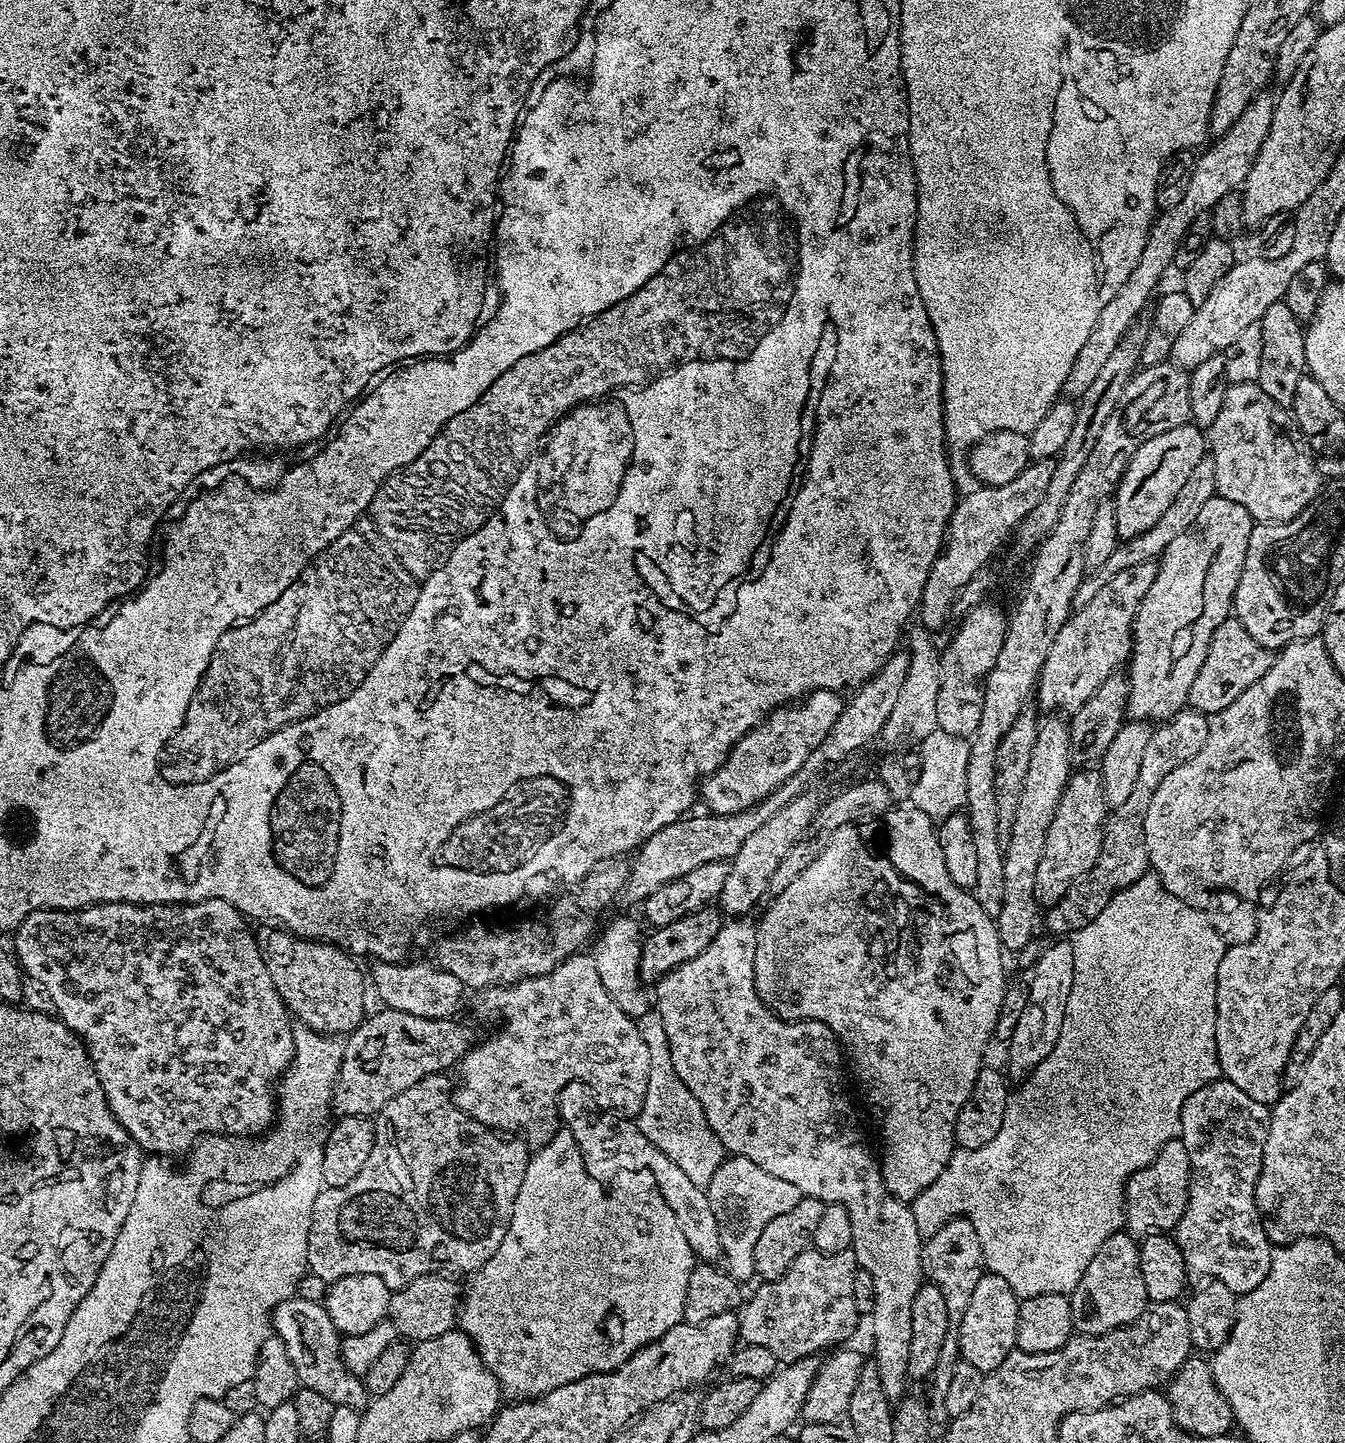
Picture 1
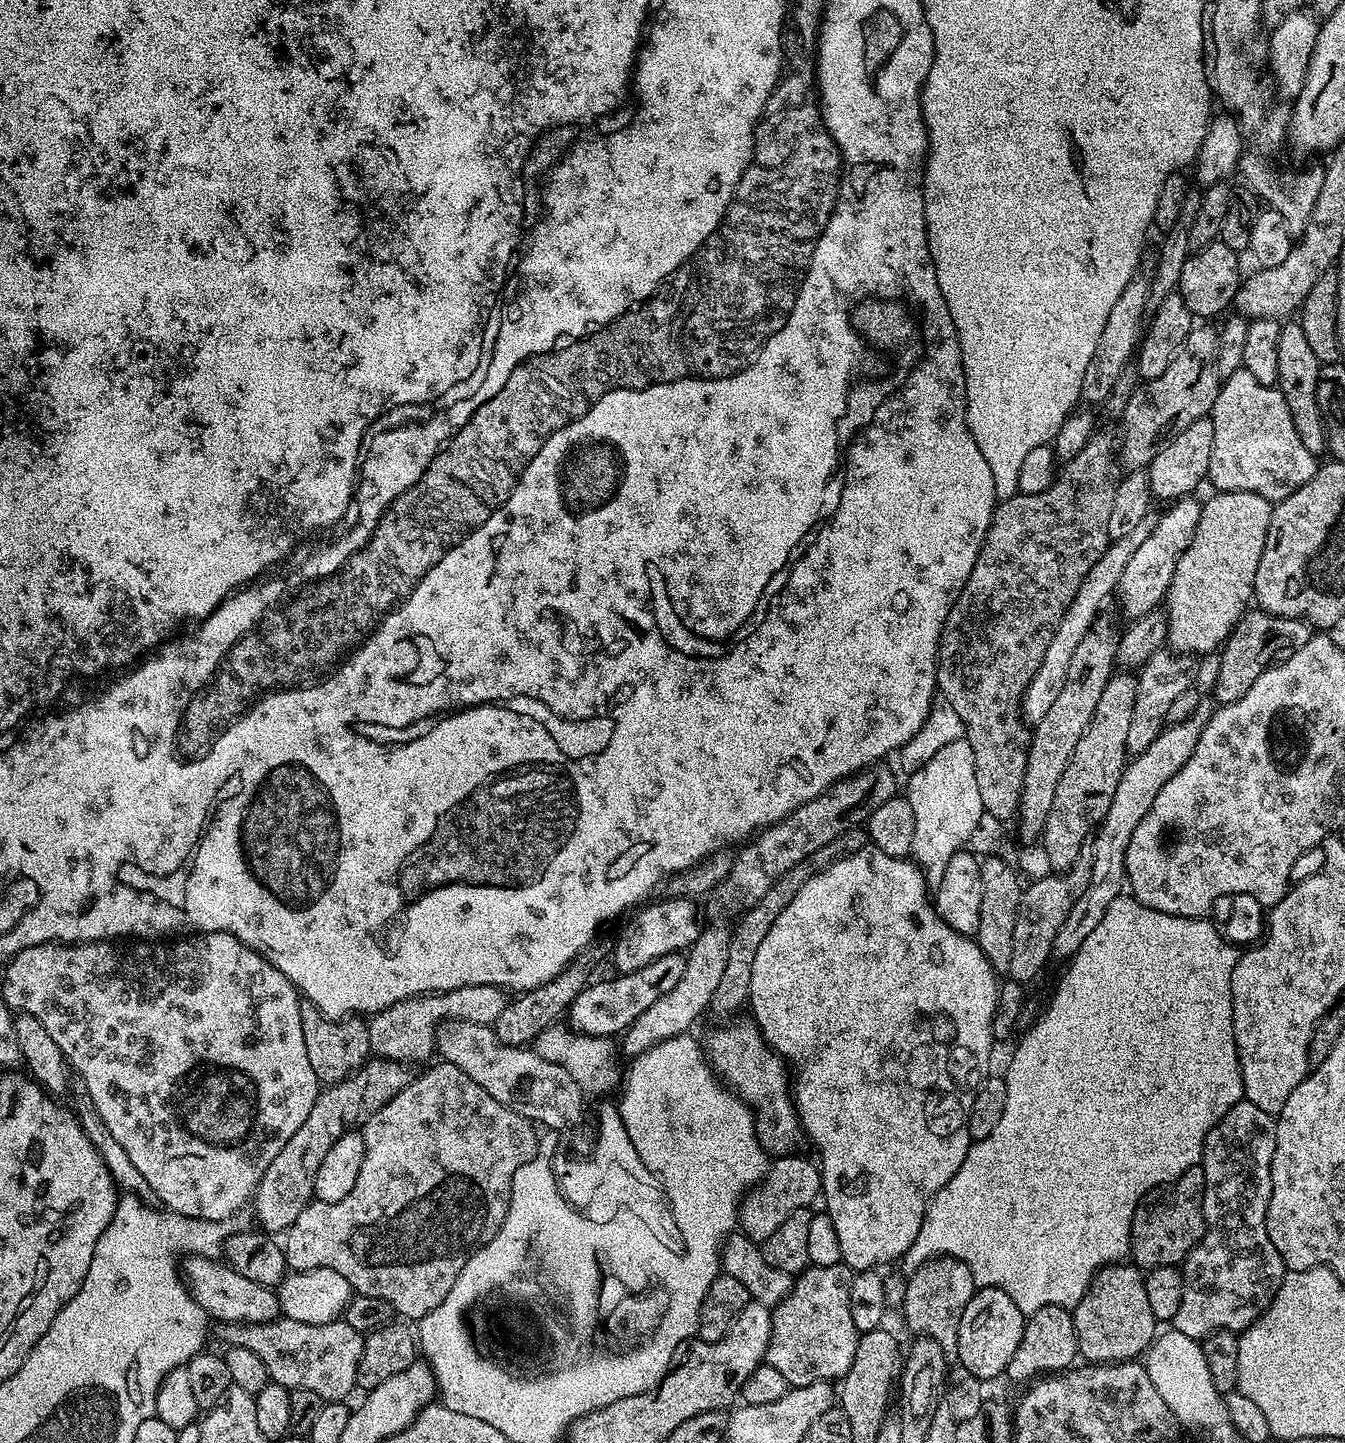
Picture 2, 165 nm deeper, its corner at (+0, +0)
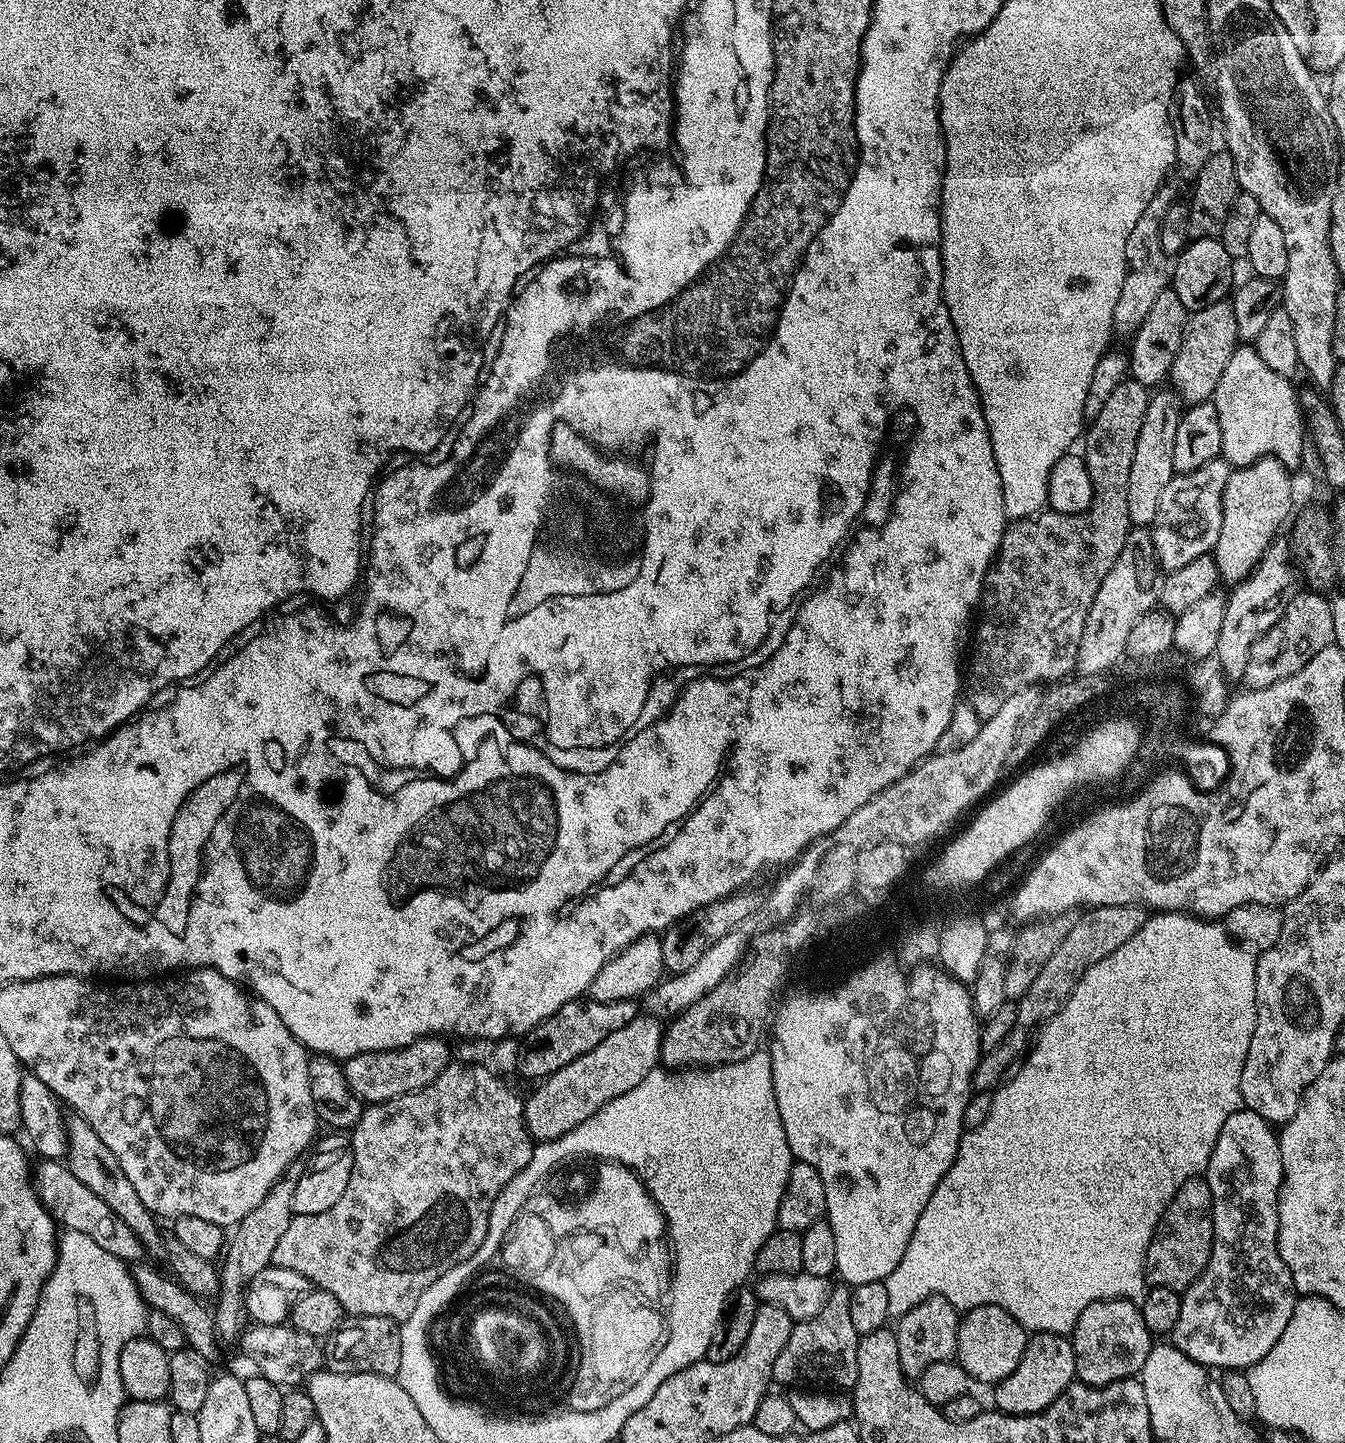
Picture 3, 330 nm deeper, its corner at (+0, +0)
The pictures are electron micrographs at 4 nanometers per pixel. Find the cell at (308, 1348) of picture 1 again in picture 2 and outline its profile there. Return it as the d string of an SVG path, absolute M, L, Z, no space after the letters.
M192 1256L189 1261L186 1283L198 1306L202 1306L213 1321L225 1324L265 1324L267 1320L277 1319L281 1315L280 1297L271 1287L244 1278L232 1267L209 1256Z

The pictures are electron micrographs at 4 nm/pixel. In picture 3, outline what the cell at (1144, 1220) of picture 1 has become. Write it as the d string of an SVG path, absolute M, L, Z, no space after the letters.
M1195 1176L1182 1186L1169 1202L1154 1238L1146 1250L1144 1278L1151 1287L1183 1293L1204 1272L1212 1249L1212 1195L1204 1176Z

